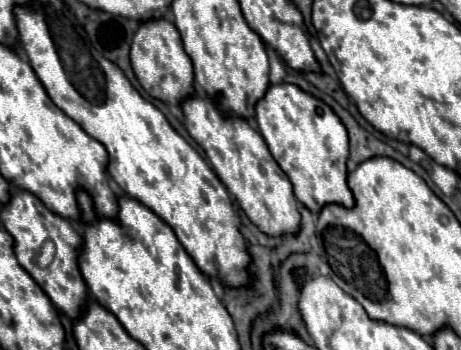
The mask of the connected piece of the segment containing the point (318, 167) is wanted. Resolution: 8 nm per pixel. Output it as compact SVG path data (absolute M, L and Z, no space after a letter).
M294 84L270 86L266 96L256 104L256 122L270 154L294 184L296 198L314 214L326 204L354 206L354 196L346 184L348 170L348 136L342 122L328 104L306 94Z

